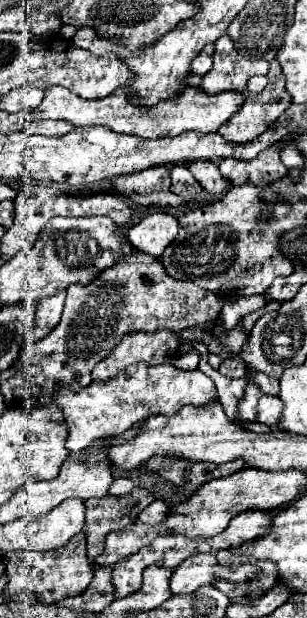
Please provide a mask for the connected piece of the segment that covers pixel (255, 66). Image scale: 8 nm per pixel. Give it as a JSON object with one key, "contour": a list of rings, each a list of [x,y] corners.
{"contour":[[[222,36],[214,46],[216,46],[214,66],[198,84],[202,92],[208,94],[226,92],[226,90],[246,92],[246,84],[254,74],[268,72],[266,60],[246,62],[246,58],[234,50],[234,44],[228,36]]]}

